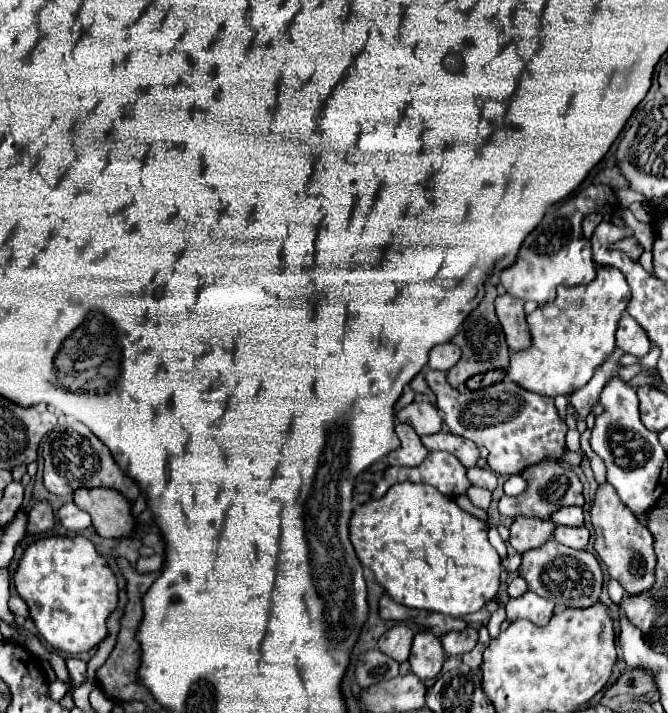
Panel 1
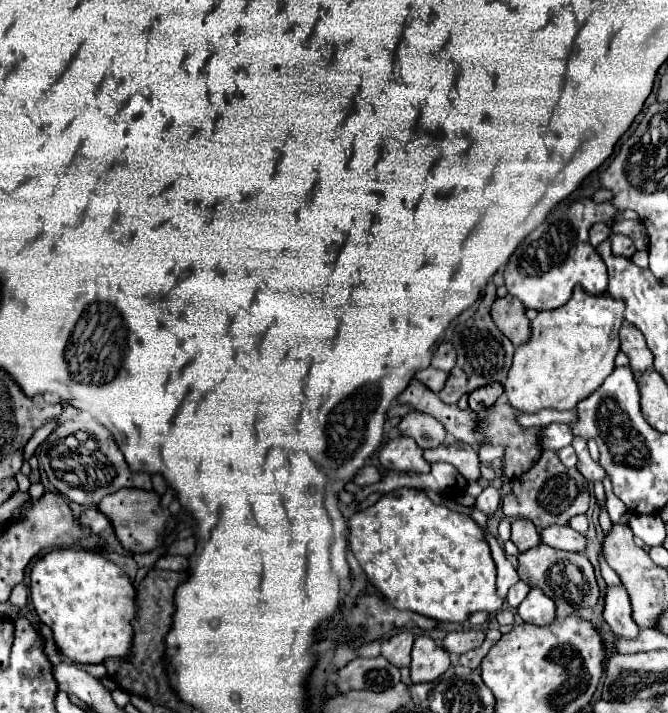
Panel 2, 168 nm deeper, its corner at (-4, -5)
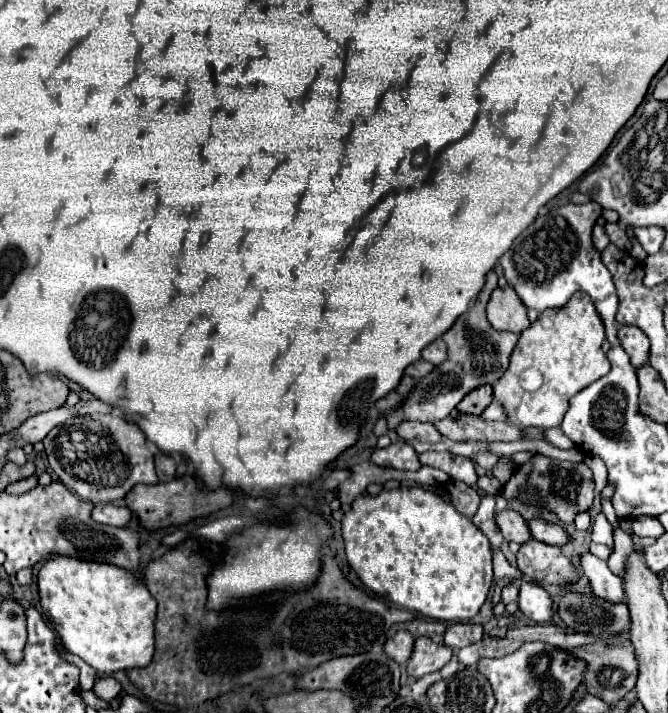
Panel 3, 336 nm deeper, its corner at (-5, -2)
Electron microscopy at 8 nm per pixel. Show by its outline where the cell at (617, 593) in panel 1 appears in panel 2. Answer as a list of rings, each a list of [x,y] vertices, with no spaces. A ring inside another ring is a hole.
[[[599,560],[599,564],[601,564],[601,574],[603,574],[603,580],[607,582],[607,586],[621,586],[619,576],[603,560]]]

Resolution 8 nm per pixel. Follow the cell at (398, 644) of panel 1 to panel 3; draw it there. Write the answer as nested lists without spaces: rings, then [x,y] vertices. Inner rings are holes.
[[[398,631],[392,639],[386,641],[384,651],[390,659],[394,659],[396,663],[406,663],[412,655],[412,647],[414,647],[414,637],[408,631]]]

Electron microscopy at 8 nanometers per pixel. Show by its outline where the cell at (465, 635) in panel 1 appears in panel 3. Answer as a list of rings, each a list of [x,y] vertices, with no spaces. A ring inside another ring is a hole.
[[[454,623],[446,629],[444,633],[444,645],[456,649],[462,649],[466,645],[472,645],[476,641],[480,641],[484,637],[482,625],[474,625],[474,623]]]

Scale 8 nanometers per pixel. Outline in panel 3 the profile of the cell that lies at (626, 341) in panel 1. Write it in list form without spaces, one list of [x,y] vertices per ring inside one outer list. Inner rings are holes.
[[[622,325],[618,329],[618,339],[624,347],[624,351],[630,357],[632,367],[642,367],[648,361],[648,337],[638,329],[638,327],[628,327]]]

